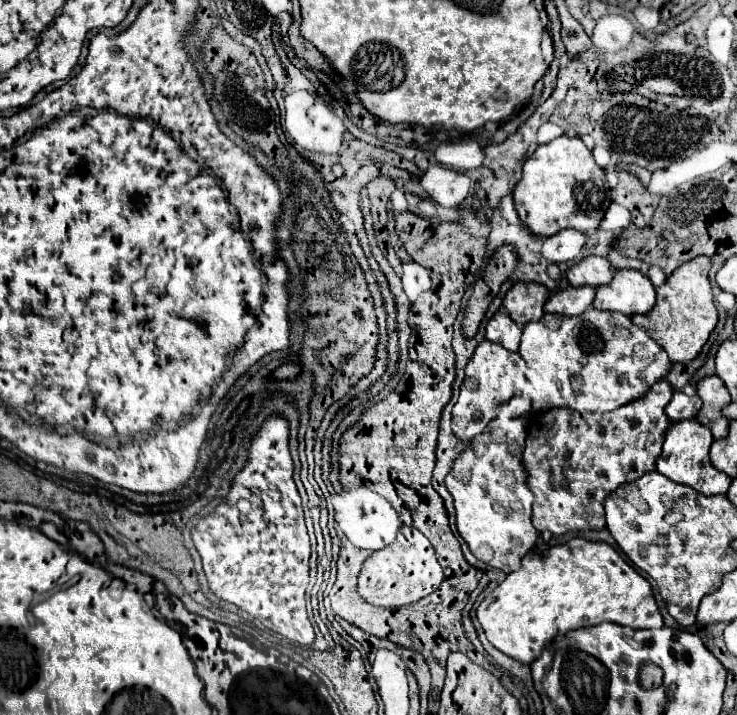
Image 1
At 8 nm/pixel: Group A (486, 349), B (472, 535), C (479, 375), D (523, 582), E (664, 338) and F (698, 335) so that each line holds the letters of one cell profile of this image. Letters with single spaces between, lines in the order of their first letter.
A C
B
D
E F

